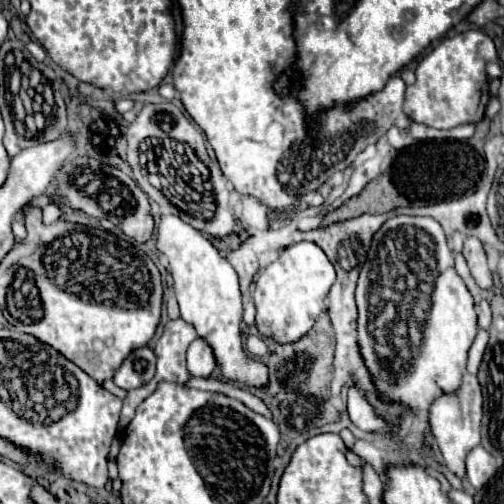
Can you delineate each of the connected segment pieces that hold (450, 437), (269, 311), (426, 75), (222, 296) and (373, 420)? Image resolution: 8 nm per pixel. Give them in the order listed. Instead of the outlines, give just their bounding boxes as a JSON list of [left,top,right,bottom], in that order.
[[430,374,482,478],[252,242,336,344],[404,32,498,130],[158,214,268,388],[348,388,388,432]]

